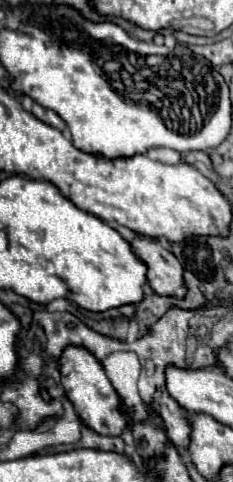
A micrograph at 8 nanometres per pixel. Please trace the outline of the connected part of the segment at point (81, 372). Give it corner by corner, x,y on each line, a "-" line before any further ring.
67,345
59,359
59,373
61,373
61,385
63,385
69,401
73,403
81,421
87,423
87,427
91,427
93,431
97,431
101,435
121,435
123,429
127,429
129,417
123,415
123,411
121,411
119,393
113,389
111,381
107,379
105,371
103,371
101,363
95,359
95,355
91,355
85,347

